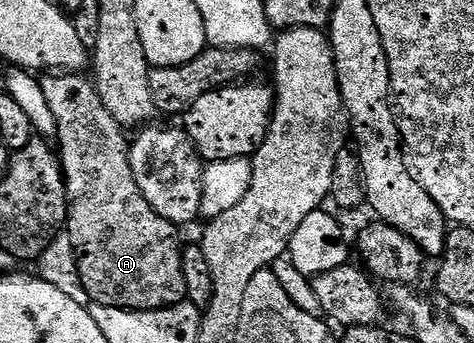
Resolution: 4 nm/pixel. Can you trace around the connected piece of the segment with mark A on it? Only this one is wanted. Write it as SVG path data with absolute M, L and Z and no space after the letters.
M50 73L47 79L41 80L44 98L48 101L48 106L52 109L52 114L56 119L56 150L61 158L62 170L65 172L66 193L67 193L67 217L65 224L65 234L70 236L72 241L72 249L76 253L76 265L80 273L80 281L86 290L87 300L91 304L99 303L105 307L115 307L116 309L124 309L125 311L159 311L165 307L174 307L177 303L186 299L186 282L184 281L184 273L182 272L182 253L184 243L178 240L180 235L179 228L168 222L164 217L160 217L160 213L156 213L156 209L152 209L152 205L148 205L148 201L144 201L144 193L140 193L140 185L136 185L136 177L132 173L132 165L128 154L128 139L125 139L123 128L112 117L112 113L108 113L108 109L104 109L104 101L100 101L100 93L98 88L85 74L82 73Z

